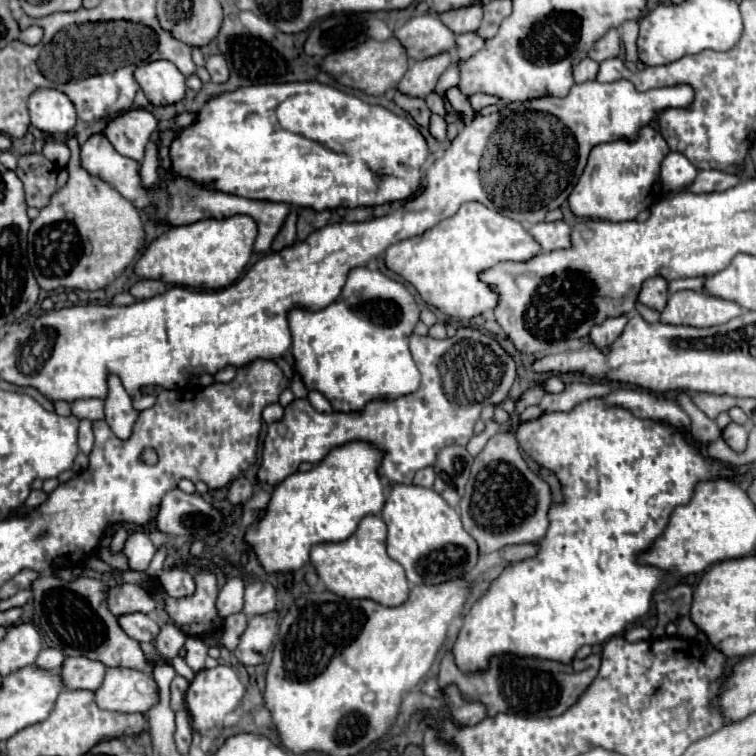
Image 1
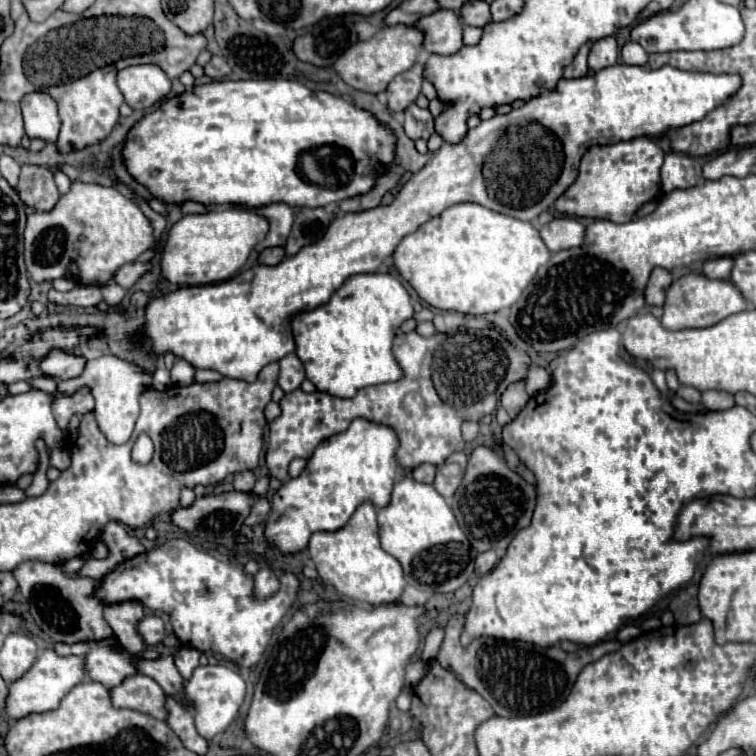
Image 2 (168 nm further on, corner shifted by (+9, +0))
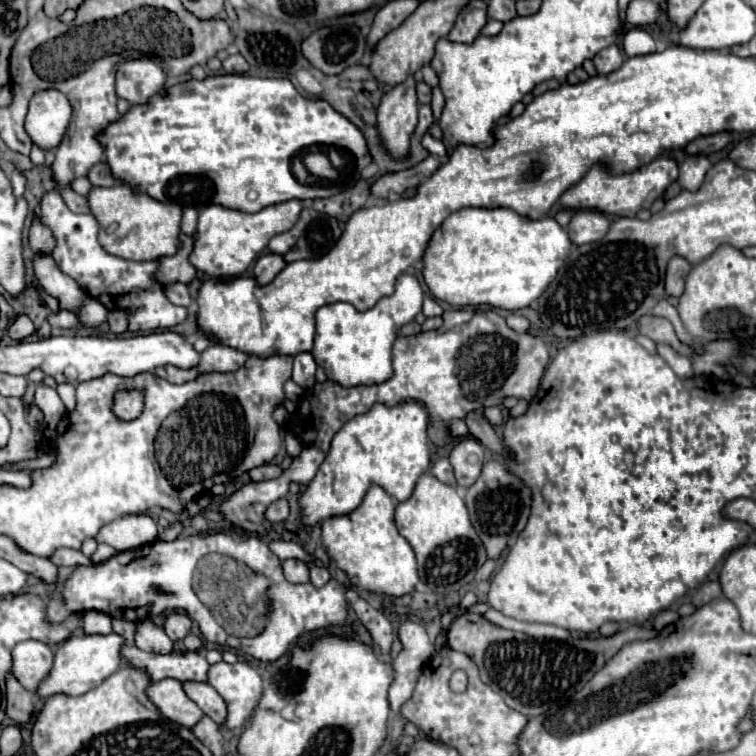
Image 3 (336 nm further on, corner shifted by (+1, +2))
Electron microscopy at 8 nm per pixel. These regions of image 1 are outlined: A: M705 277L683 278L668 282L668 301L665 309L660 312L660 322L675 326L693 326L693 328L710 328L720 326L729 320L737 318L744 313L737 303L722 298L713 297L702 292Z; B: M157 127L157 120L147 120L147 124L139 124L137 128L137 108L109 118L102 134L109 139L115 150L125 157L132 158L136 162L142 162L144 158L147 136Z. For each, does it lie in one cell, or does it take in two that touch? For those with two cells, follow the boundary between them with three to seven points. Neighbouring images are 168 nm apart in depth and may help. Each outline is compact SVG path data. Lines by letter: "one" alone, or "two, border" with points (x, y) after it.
A: two, border (701, 291), (681, 289), (669, 295)
B: one

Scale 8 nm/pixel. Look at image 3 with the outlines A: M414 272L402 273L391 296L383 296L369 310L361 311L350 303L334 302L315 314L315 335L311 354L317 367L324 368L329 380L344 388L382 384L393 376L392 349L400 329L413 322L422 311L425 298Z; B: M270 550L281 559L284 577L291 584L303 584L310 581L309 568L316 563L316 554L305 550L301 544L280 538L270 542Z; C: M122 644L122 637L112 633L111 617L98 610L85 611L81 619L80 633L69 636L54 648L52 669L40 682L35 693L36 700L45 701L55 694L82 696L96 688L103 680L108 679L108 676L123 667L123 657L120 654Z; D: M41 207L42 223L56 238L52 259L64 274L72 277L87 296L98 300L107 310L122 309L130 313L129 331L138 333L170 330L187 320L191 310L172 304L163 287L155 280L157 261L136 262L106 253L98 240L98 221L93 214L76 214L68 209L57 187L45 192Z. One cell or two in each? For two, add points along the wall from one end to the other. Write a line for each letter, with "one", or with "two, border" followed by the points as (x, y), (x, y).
A: one
B: two, border (281, 561), (286, 558), (294, 558), (310, 564)
C: two, border (79, 633), (85, 635), (105, 635), (109, 632), (111, 633)
D: one

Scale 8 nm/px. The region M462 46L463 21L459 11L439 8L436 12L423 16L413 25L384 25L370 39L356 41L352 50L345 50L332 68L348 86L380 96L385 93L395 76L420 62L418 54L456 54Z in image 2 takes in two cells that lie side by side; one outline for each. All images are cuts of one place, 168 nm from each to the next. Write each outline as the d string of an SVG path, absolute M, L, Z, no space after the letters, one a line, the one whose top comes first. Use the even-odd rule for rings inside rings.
M439 8L413 26L424 33L424 54L456 54L463 46L463 21L457 10Z
M396 24L385 26L377 30L368 40L356 41L352 50L345 50L340 56L333 69L348 86L368 92L377 96L383 95L388 84L395 76L402 74L420 62L418 54L423 54L424 33L413 25Z

